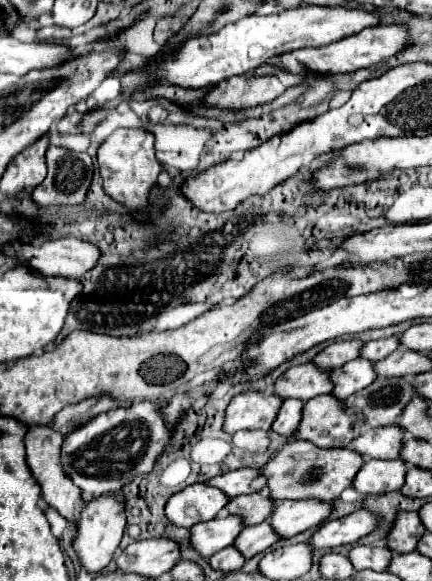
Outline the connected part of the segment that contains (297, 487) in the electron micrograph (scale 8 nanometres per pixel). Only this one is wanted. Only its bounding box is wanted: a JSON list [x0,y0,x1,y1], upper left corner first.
[263,440,365,502]

